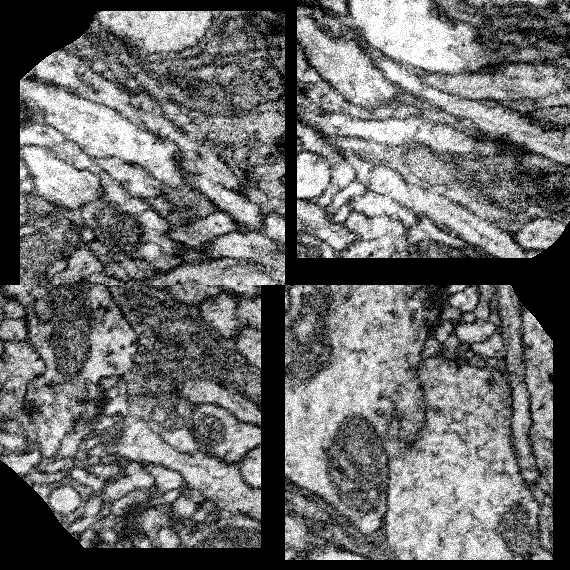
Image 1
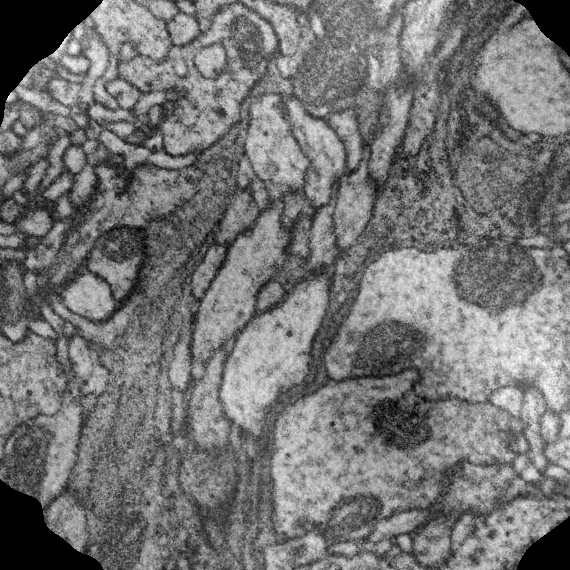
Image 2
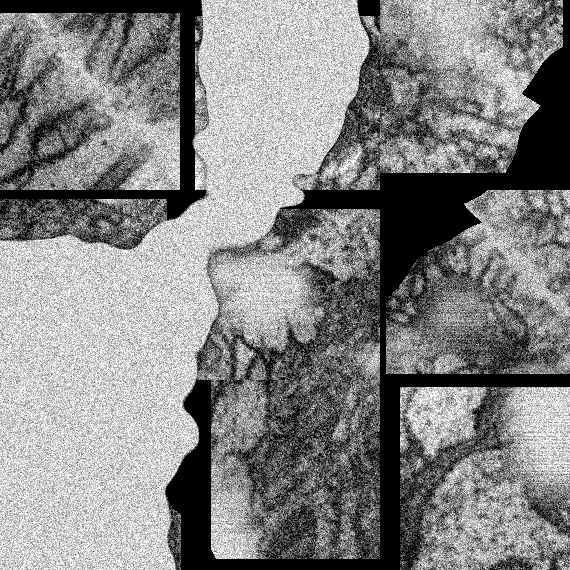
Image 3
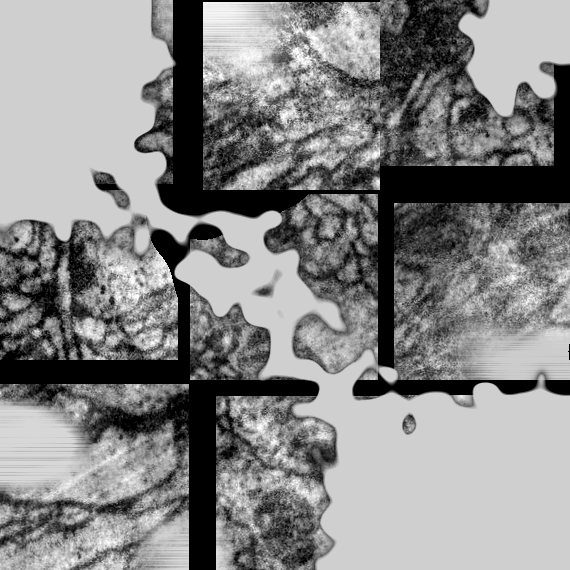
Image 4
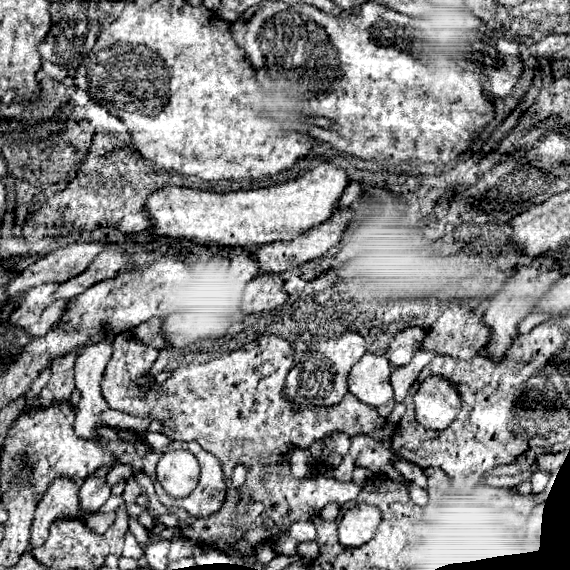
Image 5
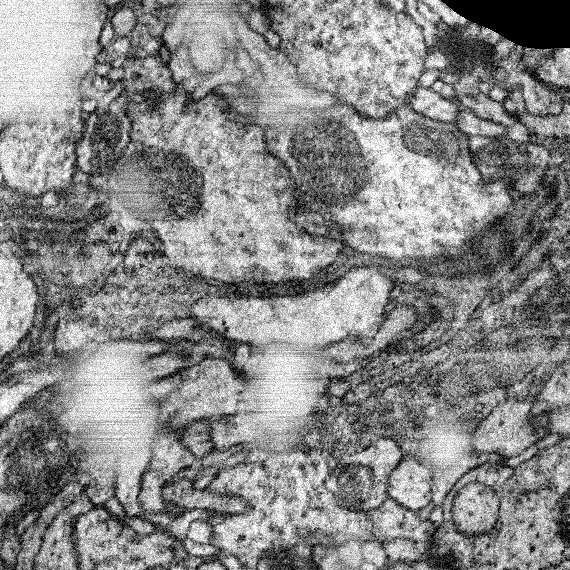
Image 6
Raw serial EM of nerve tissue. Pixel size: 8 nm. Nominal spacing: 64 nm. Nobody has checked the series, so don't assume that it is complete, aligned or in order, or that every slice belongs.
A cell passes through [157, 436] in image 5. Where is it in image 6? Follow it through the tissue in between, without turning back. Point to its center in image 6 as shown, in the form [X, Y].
[199, 550]

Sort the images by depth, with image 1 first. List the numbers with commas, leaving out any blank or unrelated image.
1, 2, 4, 3, 6, 5

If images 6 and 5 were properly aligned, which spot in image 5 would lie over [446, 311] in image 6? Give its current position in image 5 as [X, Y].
[410, 200]

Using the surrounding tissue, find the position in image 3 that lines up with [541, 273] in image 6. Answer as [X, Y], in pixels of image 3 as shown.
[324, 535]

